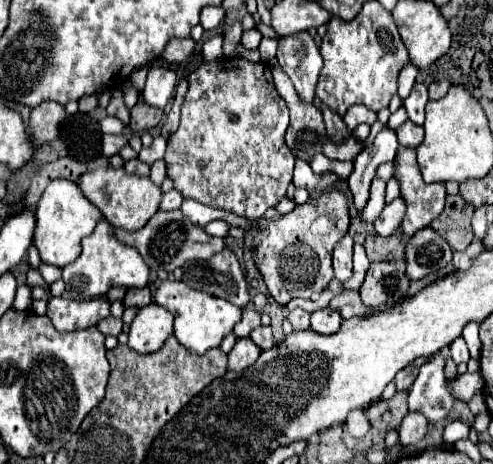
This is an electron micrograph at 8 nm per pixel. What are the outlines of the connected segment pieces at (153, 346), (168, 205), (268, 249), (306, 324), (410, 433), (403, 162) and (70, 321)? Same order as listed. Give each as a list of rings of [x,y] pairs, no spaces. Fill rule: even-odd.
[[[152,303],[148,307],[138,309],[134,321],[130,323],[130,341],[128,345],[136,353],[156,353],[164,341],[172,335],[174,317],[168,309]]]
[[[172,189],[172,191],[168,191],[168,193],[162,195],[160,209],[164,209],[164,211],[168,211],[168,209],[178,209],[180,203],[182,203],[182,195],[180,195],[176,189]]]
[[[340,191],[312,195],[308,203],[296,205],[292,213],[278,219],[266,219],[252,239],[254,263],[278,305],[288,305],[292,299],[310,299],[314,291],[322,291],[334,279],[332,249],[348,233],[348,199]]]
[[[300,307],[292,309],[292,311],[288,313],[288,317],[286,317],[286,319],[292,323],[294,331],[310,329],[310,313],[308,313],[308,311],[304,311],[304,309],[300,309]]]
[[[408,413],[400,425],[400,443],[402,445],[420,443],[426,435],[426,425],[428,425],[426,417],[420,417],[420,413]]]
[[[398,147],[398,153],[394,157],[394,177],[400,183],[400,197],[406,203],[406,213],[400,223],[400,231],[412,237],[416,231],[420,231],[422,227],[428,227],[432,219],[440,215],[440,211],[444,209],[446,187],[444,183],[424,183],[416,165],[416,149],[412,147]]]
[[[52,297],[48,301],[48,311],[52,325],[58,331],[76,331],[98,325],[98,321],[110,317],[110,303],[106,297],[92,301],[72,301],[64,297]]]

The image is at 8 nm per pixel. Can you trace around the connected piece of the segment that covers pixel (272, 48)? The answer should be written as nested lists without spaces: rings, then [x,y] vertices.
[[[262,37],[262,41],[260,41],[260,47],[258,47],[258,51],[260,51],[260,57],[262,57],[262,61],[270,63],[270,61],[272,61],[272,59],[276,57],[276,45],[278,45],[278,39]]]

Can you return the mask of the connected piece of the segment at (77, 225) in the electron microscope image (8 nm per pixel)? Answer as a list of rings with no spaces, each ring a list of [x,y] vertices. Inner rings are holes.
[[[54,179],[42,193],[34,217],[36,217],[36,229],[32,243],[38,249],[42,263],[64,267],[80,255],[82,239],[94,231],[96,221],[102,217],[102,213],[82,195],[80,187],[74,181]]]

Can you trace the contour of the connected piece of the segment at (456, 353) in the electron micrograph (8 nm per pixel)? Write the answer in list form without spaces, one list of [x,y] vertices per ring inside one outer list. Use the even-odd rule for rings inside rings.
[[[458,337],[456,341],[452,341],[452,345],[450,345],[450,355],[452,355],[454,363],[468,363],[470,355],[468,355],[466,341],[464,341],[462,337]]]

